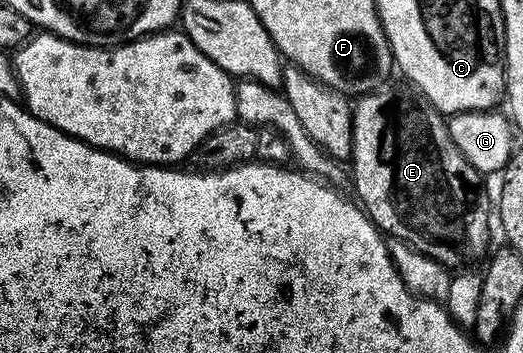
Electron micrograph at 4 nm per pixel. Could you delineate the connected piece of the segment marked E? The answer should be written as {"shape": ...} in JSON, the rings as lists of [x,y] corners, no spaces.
{"shape":[[[414,87],[406,88],[379,89],[376,93],[365,94],[359,102],[357,100],[354,102],[351,115],[353,139],[351,140],[351,156],[349,158],[351,173],[355,176],[356,194],[354,193],[354,196],[363,212],[370,217],[380,233],[396,241],[405,241],[409,245],[414,245],[417,251],[421,251],[421,255],[429,255],[429,259],[447,266],[448,270],[455,271],[468,263],[474,262],[471,261],[474,257],[481,256],[480,258],[482,258],[488,252],[487,244],[491,241],[491,221],[493,225],[493,205],[487,199],[484,178],[468,163],[465,155],[461,155],[461,151],[457,151],[457,143],[453,143],[453,139],[447,130],[447,117],[440,113],[418,89]]]}

